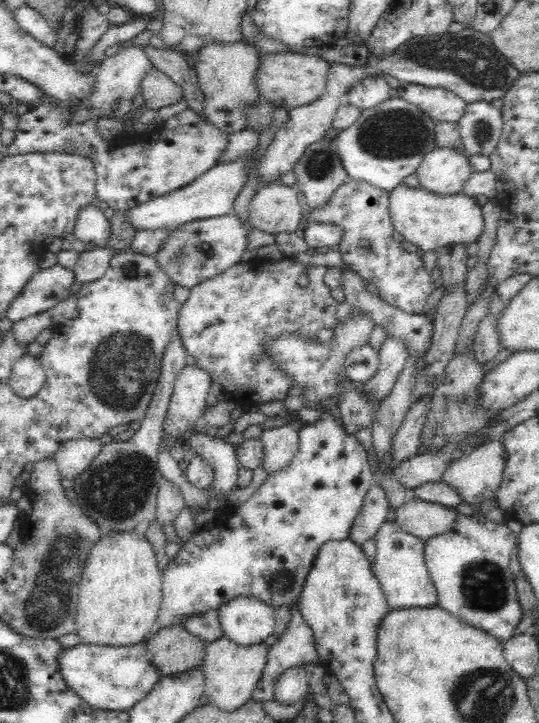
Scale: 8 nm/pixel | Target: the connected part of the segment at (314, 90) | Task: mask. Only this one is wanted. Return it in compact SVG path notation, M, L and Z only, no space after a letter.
M264 53L259 55L255 70L255 89L262 100L291 109L316 100L324 92L328 70L329 62L315 55Z

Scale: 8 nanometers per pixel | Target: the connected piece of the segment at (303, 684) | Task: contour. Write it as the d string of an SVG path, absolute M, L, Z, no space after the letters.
M303 665L285 670L275 682L273 700L278 704L296 704L305 698L310 690L308 676Z

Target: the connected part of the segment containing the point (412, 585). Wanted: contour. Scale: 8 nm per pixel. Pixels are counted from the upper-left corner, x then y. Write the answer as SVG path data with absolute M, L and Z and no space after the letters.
M385 521L375 534L376 552L371 571L380 583L390 608L425 607L437 604L437 592L425 561L424 540L402 530L396 521Z

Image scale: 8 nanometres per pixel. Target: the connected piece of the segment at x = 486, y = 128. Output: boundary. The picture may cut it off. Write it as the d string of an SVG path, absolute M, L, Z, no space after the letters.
M483 100L466 103L457 127L466 155L487 155L502 136L500 109Z

